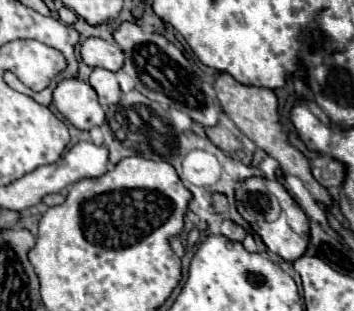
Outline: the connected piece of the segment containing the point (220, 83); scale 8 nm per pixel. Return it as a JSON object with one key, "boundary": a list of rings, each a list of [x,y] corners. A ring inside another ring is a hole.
{"boundary":[[[219,73],[215,77],[215,83],[213,83],[213,89],[215,89],[215,95],[221,103],[221,109],[225,111],[225,115],[235,123],[235,127],[245,135],[249,137],[259,149],[263,149],[267,155],[271,155],[273,159],[277,157],[279,161],[279,167],[285,175],[295,175],[303,181],[303,185],[309,189],[309,193],[313,195],[313,199],[321,205],[331,205],[331,195],[327,193],[325,187],[321,187],[315,177],[311,175],[311,169],[309,169],[309,161],[305,159],[303,153],[299,153],[295,147],[289,145],[287,141],[287,135],[281,133],[281,125],[279,125],[279,117],[277,117],[277,99],[275,99],[275,93],[271,89],[265,89],[265,87],[247,87],[247,85],[241,85],[237,83],[231,75],[227,73]]]}

